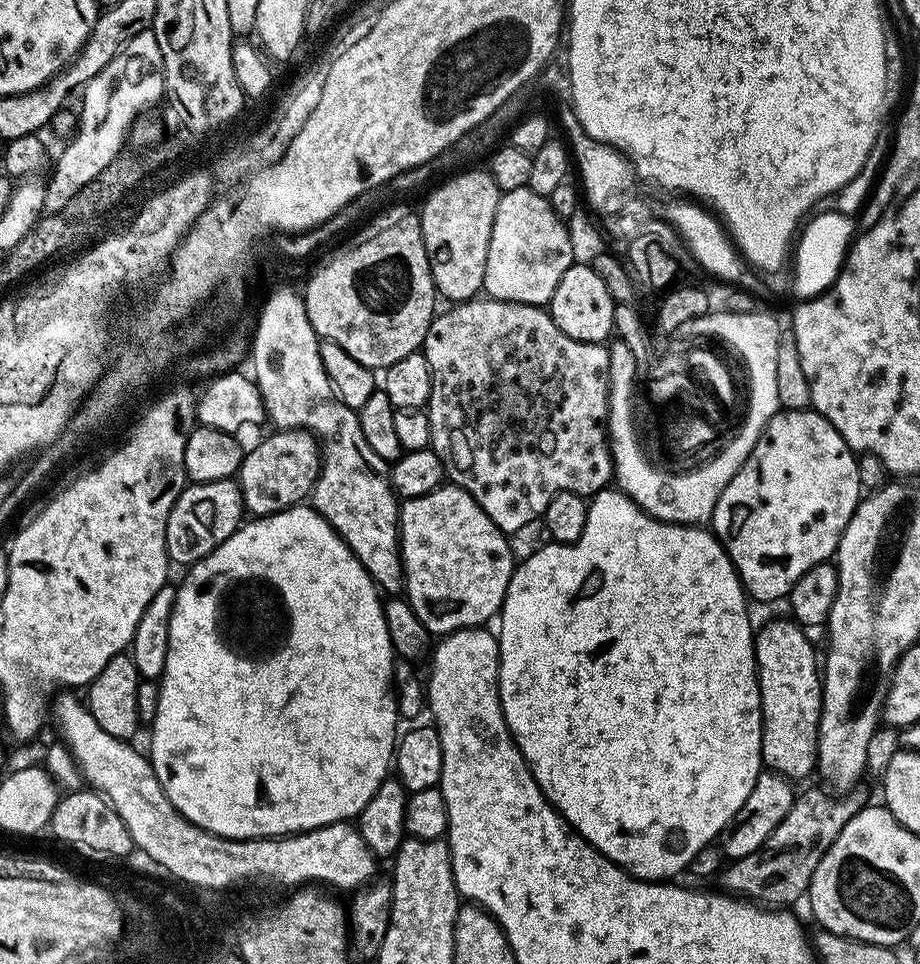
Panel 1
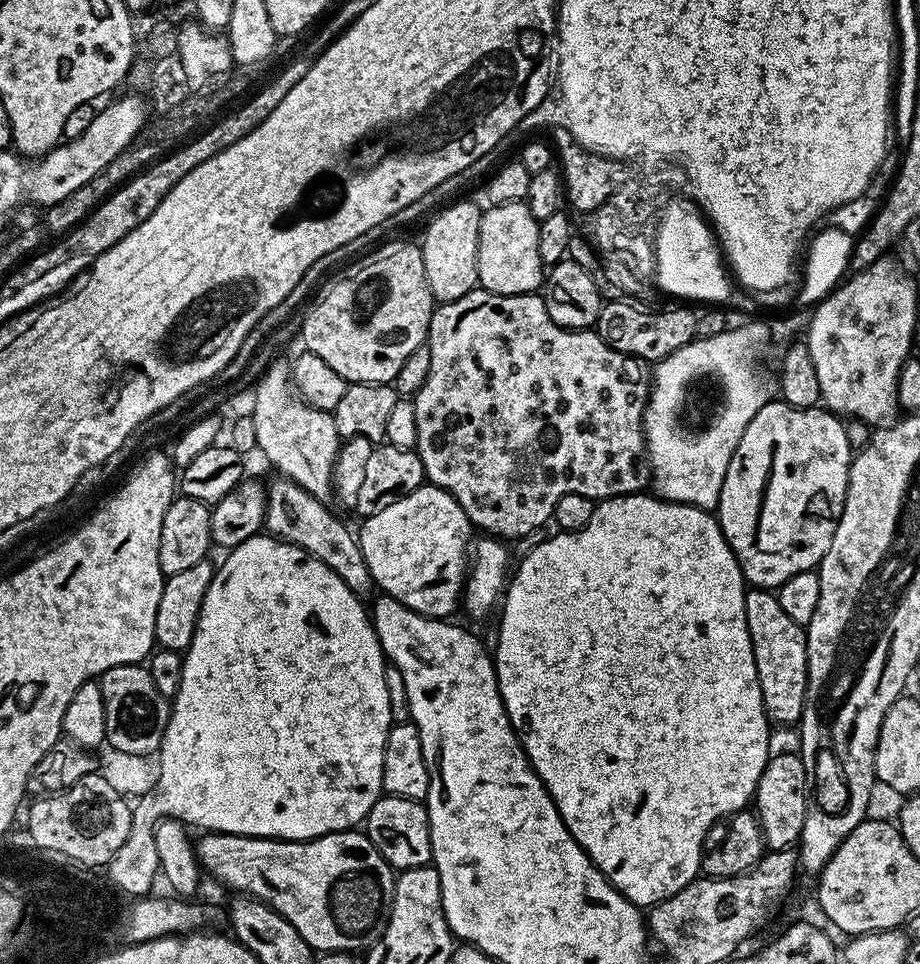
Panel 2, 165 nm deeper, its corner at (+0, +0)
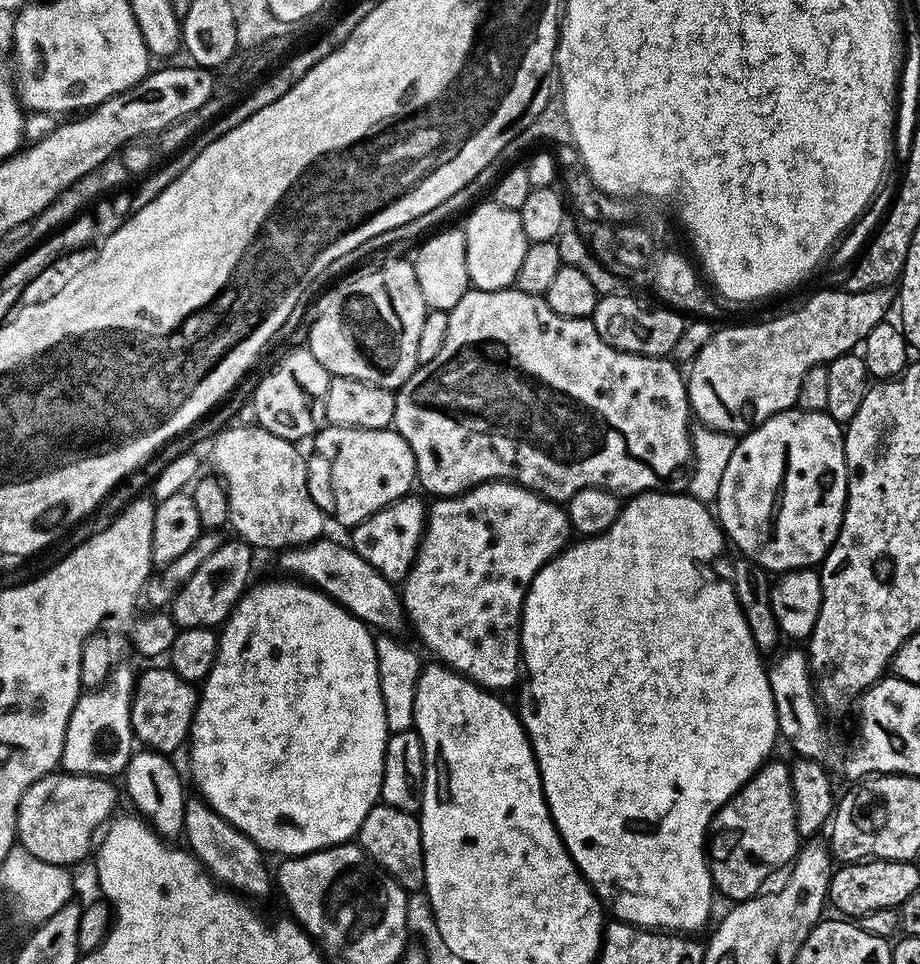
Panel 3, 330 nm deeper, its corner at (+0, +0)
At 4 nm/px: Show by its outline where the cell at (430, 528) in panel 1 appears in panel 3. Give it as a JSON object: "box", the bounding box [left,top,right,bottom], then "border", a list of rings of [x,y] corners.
{"box":[350,494,426,582],"border":[[[409,494],[378,510],[373,516],[368,516],[362,523],[351,529],[352,540],[350,546],[376,572],[393,582],[403,581],[412,563],[416,561],[416,554],[420,550],[420,540],[424,537],[424,521],[426,519],[425,501],[420,501],[416,494]]]}

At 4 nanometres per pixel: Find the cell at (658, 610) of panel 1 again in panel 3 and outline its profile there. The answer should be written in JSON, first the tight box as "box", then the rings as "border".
{"box":[518,492,778,934],"border":[[[639,492],[638,495],[631,497],[621,507],[618,518],[614,522],[614,526],[610,526],[610,530],[606,530],[600,536],[589,536],[577,539],[577,541],[577,544],[575,542],[569,543],[564,551],[559,552],[550,562],[546,562],[546,566],[542,566],[542,570],[538,570],[538,574],[534,574],[534,582],[530,582],[528,593],[524,599],[522,622],[520,623],[520,659],[524,675],[518,688],[518,693],[520,692],[520,708],[518,704],[520,722],[524,725],[524,732],[528,735],[530,743],[532,743],[532,753],[536,756],[536,765],[540,771],[540,781],[544,787],[544,797],[548,803],[548,812],[552,815],[552,820],[556,824],[558,834],[562,838],[570,858],[576,863],[576,869],[584,875],[584,881],[591,886],[596,897],[600,899],[601,905],[615,919],[623,920],[626,924],[635,924],[638,928],[671,930],[676,934],[696,934],[696,931],[707,922],[708,915],[712,912],[714,885],[712,883],[712,874],[708,871],[709,857],[706,855],[706,837],[709,835],[712,820],[716,817],[720,807],[765,765],[769,757],[773,755],[771,752],[772,747],[776,744],[776,740],[778,744],[776,711],[774,710],[774,698],[772,697],[770,682],[768,681],[766,660],[750,634],[750,626],[746,626],[746,618],[738,606],[738,598],[731,579],[727,575],[723,576],[720,573],[719,566],[716,565],[716,559],[724,552],[726,537],[715,515],[710,511],[709,505],[705,501],[697,500],[691,494],[681,494],[679,492]]]}

